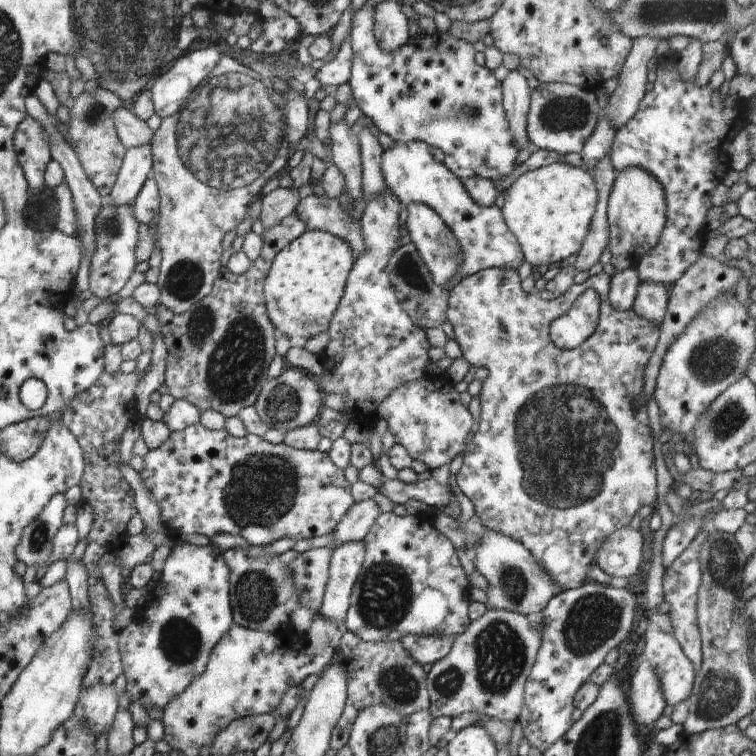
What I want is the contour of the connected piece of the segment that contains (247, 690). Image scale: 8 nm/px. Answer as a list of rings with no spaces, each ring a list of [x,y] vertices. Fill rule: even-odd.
[[[316,613],[306,632],[310,640],[288,644],[276,633],[233,623],[214,646],[204,672],[193,678],[186,690],[163,710],[163,740],[180,752],[188,746],[202,748],[211,745],[215,736],[234,719],[272,712],[291,686],[300,686],[310,674],[320,676],[334,662],[338,643],[346,631],[343,621],[333,621]]]

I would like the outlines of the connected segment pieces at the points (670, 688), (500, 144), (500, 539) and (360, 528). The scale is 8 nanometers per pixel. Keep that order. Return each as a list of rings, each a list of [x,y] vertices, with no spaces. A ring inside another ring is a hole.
[[[660,628],[647,630],[644,642],[642,659],[655,667],[664,700],[670,706],[686,702],[694,686],[696,671],[674,635]]]
[[[366,1],[351,17],[350,44],[353,59],[349,85],[358,108],[380,133],[387,134],[397,143],[420,141],[444,152],[443,164],[462,182],[470,177],[491,180],[499,193],[505,192],[500,180],[510,176],[516,168],[516,157],[521,146],[515,142],[508,126],[502,98],[502,85],[494,73],[474,61],[474,47],[449,31],[435,31],[432,35],[421,32],[410,37],[405,49],[383,53],[373,33],[375,6]]]
[[[488,531],[475,548],[475,570],[489,582],[486,606],[490,609],[516,611],[529,617],[540,615],[544,607],[560,591],[576,589],[585,582],[568,582],[560,586],[540,566],[531,552],[528,552],[521,542],[508,538],[505,534]]]
[[[374,499],[365,500],[359,503],[354,503],[343,519],[336,525],[333,532],[334,539],[327,546],[333,552],[344,543],[355,543],[362,541],[366,536],[367,530],[371,527],[373,520],[382,511],[377,506]]]

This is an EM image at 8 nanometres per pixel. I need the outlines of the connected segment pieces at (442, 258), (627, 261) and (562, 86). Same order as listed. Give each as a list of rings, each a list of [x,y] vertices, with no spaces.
[[[410,203],[404,207],[408,211],[405,227],[408,229],[411,242],[424,261],[424,268],[438,286],[445,288],[445,284],[449,284],[450,277],[457,273],[458,265],[461,263],[462,251],[457,238],[438,213],[429,206]]]
[[[637,166],[619,171],[607,202],[609,222],[608,250],[616,272],[637,266],[640,259],[656,246],[666,222],[666,197],[662,184],[653,174]]]
[[[540,83],[530,95],[526,127],[529,142],[539,149],[554,150],[558,154],[580,153],[594,132],[601,110],[592,90],[568,83]]]

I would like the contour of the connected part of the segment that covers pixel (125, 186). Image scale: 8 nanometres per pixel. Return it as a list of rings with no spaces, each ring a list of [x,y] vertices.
[[[151,144],[125,149],[125,155],[107,203],[132,206],[135,196],[146,182],[153,160]]]

